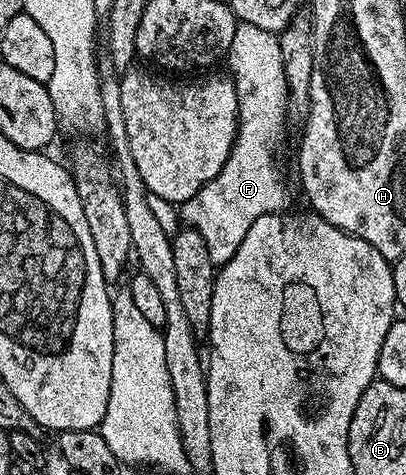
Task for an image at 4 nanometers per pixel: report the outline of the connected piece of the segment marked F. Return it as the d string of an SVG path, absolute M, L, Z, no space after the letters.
M238 24L236 34L232 38L232 46L228 53L230 60L229 75L236 86L238 99L238 133L234 139L232 150L228 154L228 162L192 198L188 198L180 206L180 220L187 228L194 228L200 238L208 245L208 255L216 266L226 263L240 250L240 242L244 242L244 234L256 222L256 218L266 216L269 212L282 212L286 204L286 188L282 185L282 176L278 173L278 164L274 161L274 143L282 132L282 123L286 120L286 108L290 104L290 87L284 74L284 58L279 37L273 32L262 30L251 24Z

